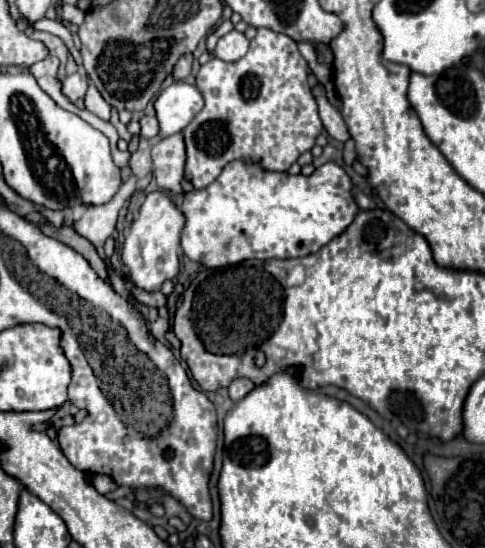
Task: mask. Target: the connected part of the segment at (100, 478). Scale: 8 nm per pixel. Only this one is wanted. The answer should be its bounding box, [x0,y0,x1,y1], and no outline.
[92,474,118,495]

